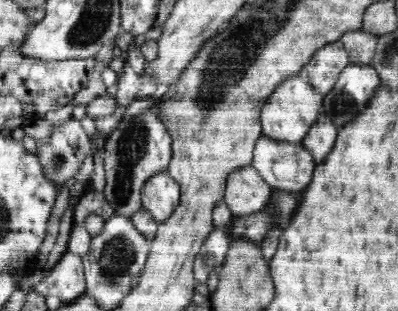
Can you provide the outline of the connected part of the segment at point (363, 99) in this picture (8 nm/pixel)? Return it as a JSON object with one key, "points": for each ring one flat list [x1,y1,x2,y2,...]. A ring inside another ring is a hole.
{"points":[[350,63,339,74,332,89,324,96,322,112,341,127,347,115,357,115,369,105,369,99,381,85,380,77,372,65]]}

